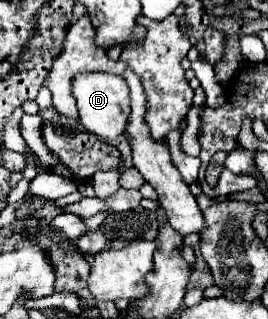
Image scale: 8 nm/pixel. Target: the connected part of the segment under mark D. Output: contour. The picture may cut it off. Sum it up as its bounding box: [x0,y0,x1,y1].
[72,73,130,141]

